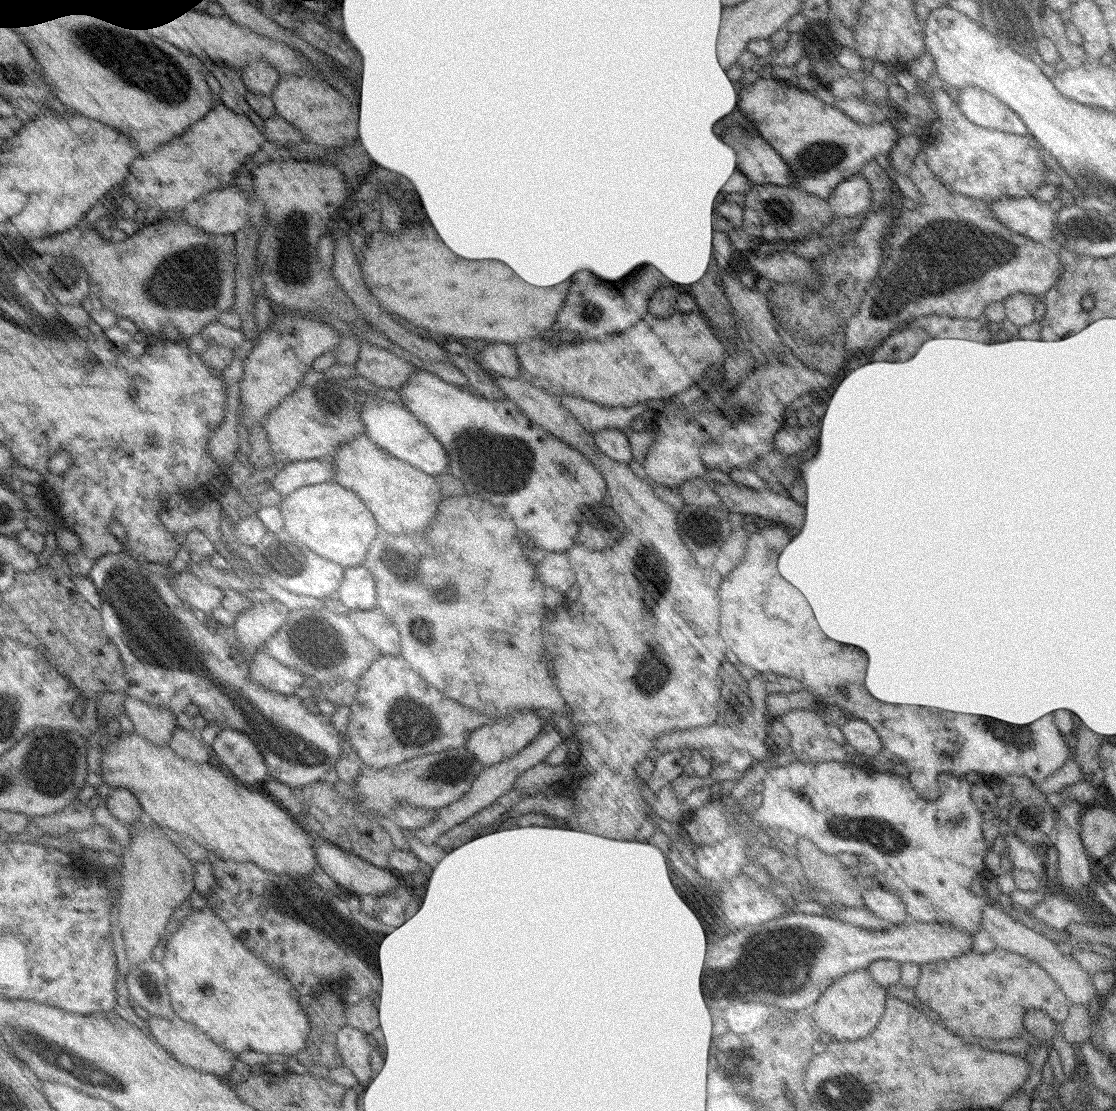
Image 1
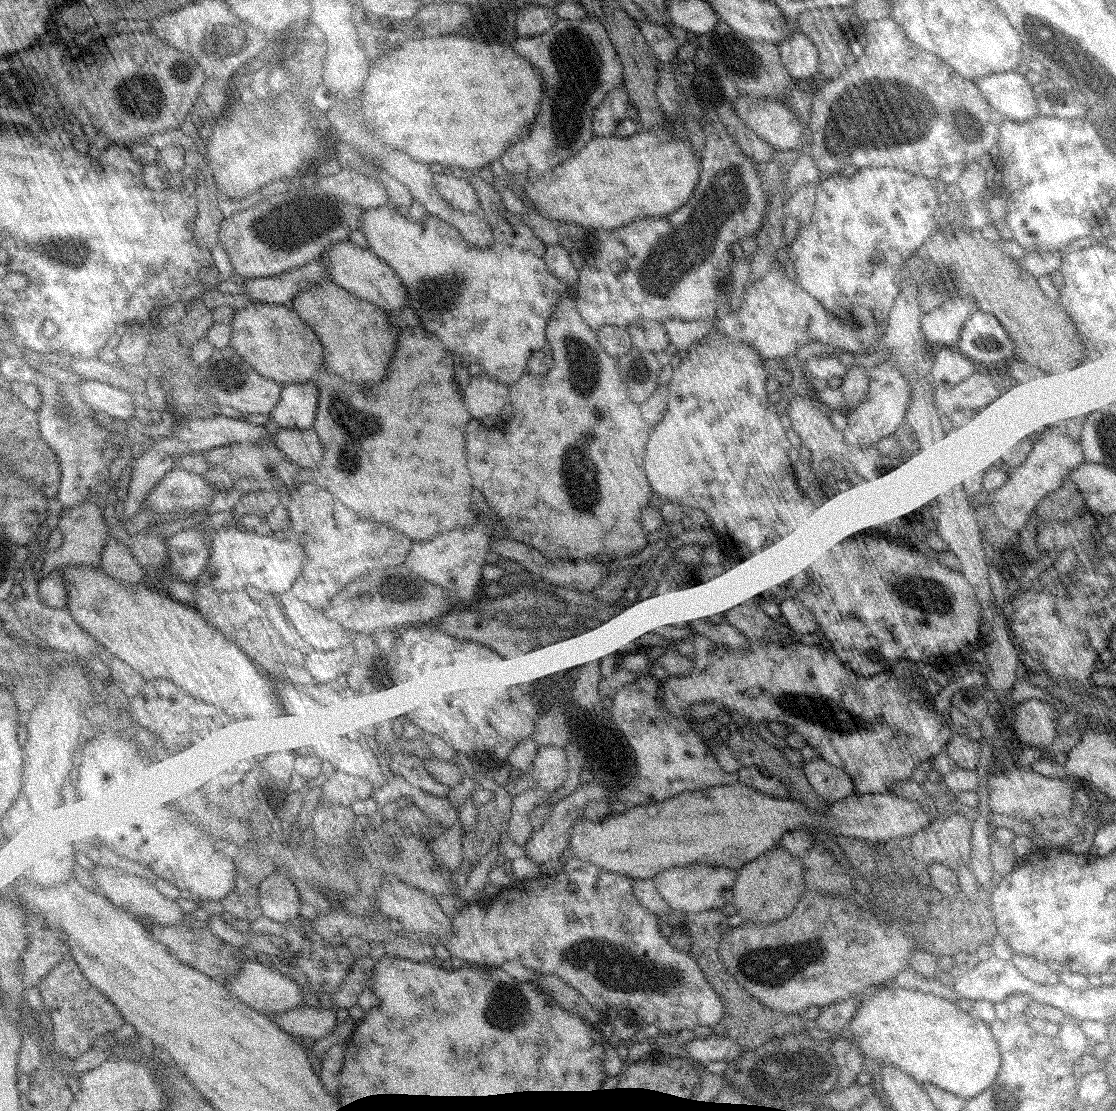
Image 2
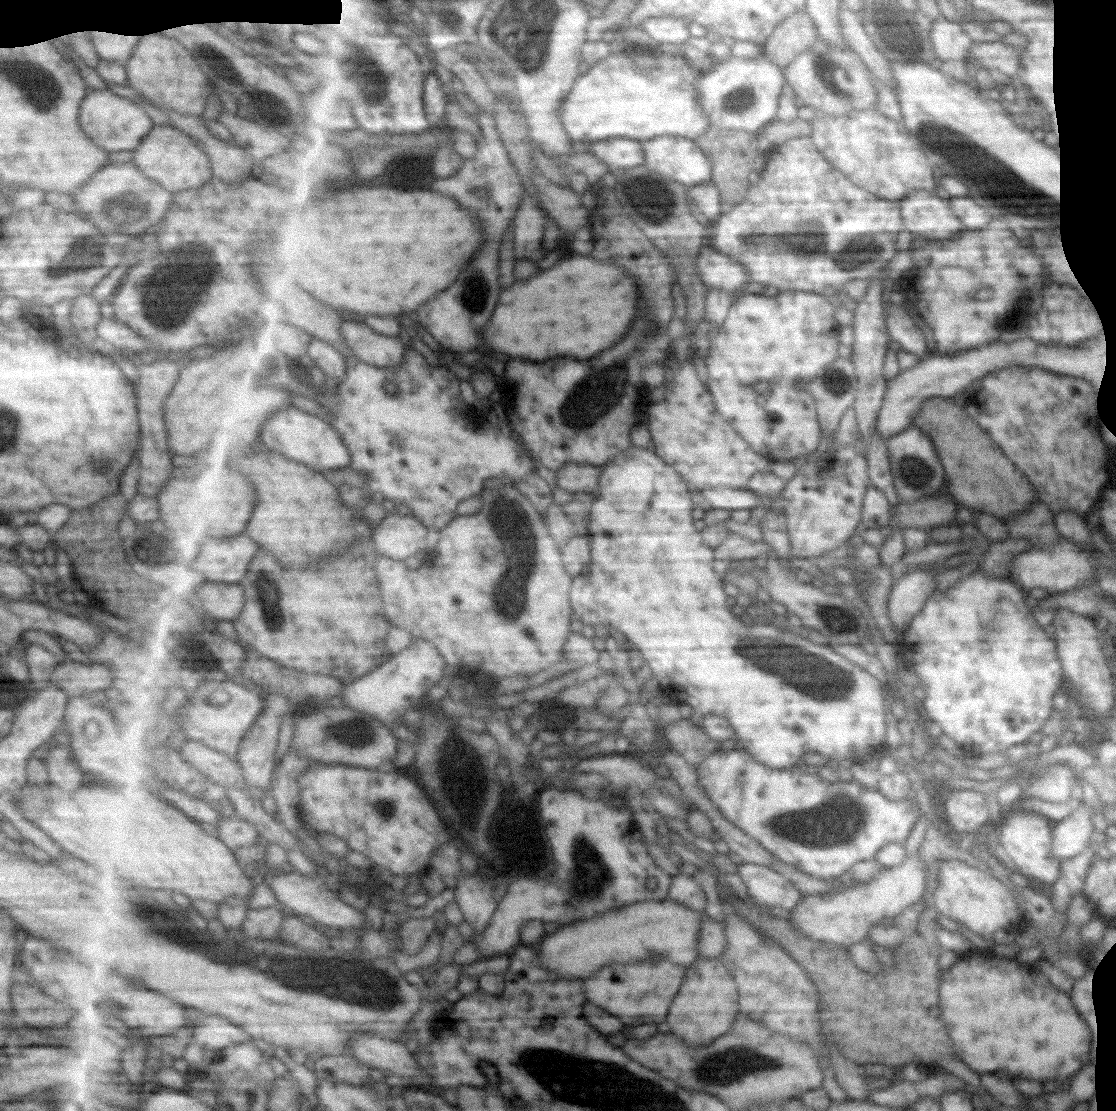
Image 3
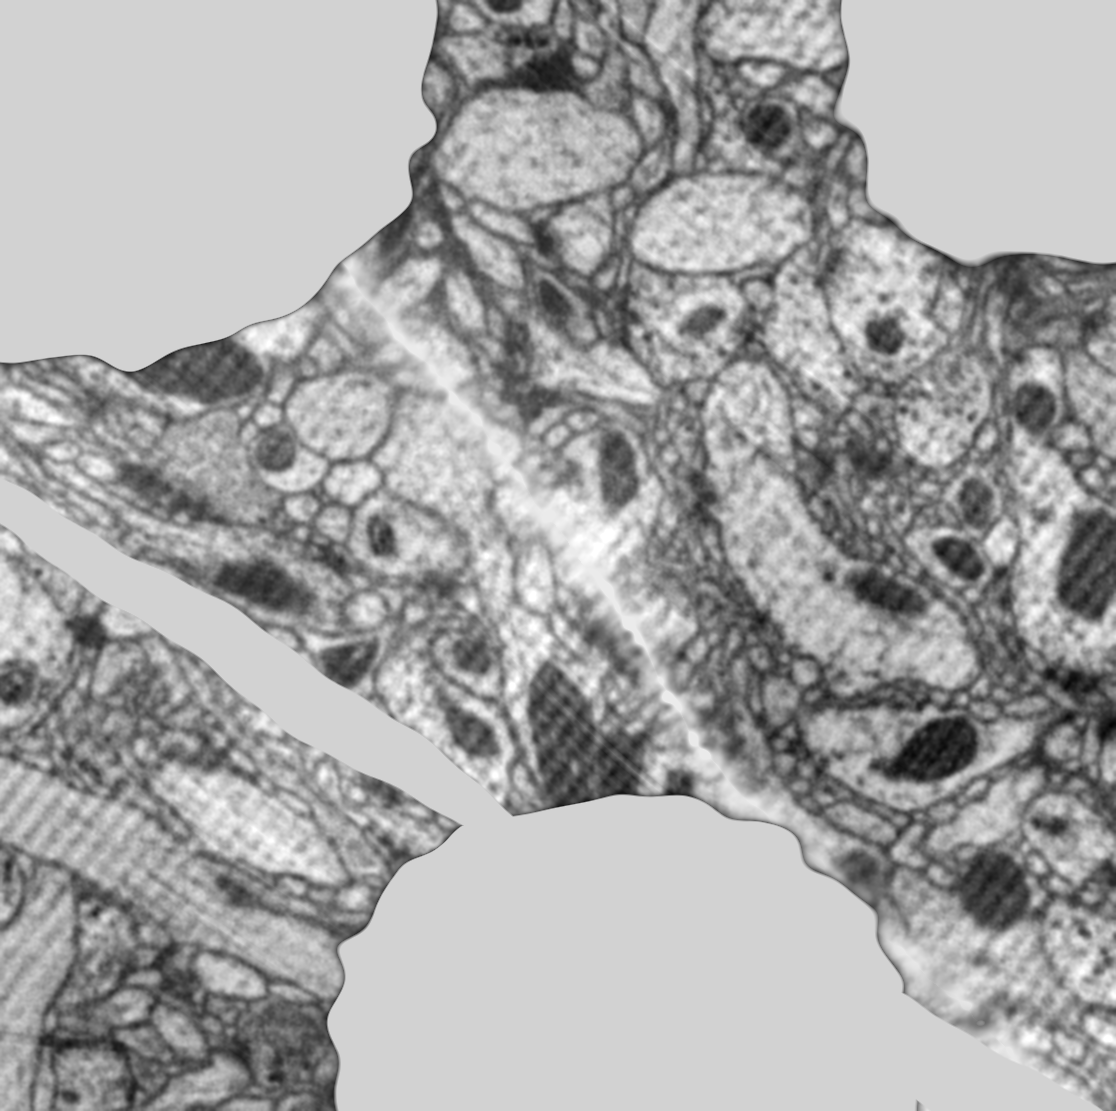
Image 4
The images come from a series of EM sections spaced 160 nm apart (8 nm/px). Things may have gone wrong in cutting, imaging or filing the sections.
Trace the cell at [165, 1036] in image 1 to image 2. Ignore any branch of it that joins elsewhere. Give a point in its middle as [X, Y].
[138, 894]

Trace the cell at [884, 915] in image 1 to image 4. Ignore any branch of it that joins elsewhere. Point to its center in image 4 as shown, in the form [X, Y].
[849, 816]

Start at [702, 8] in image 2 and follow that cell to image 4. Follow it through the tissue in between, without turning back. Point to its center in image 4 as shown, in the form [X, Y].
[760, 74]

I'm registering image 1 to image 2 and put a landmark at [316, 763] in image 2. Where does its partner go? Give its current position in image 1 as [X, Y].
[389, 916]

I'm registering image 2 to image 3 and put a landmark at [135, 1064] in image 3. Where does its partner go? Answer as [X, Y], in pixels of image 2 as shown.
[197, 929]

